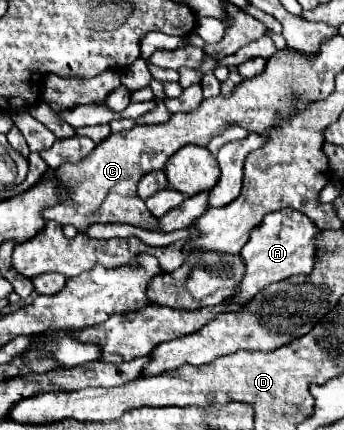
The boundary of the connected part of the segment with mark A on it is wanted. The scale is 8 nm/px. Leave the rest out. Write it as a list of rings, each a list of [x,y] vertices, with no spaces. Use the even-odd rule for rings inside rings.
[[[280,209],[276,213],[268,213],[264,221],[250,233],[250,241],[242,247],[242,257],[246,263],[246,273],[240,283],[240,293],[234,297],[240,303],[248,303],[276,281],[284,281],[292,275],[308,275],[318,261],[316,235],[320,229],[312,219],[296,209]]]

